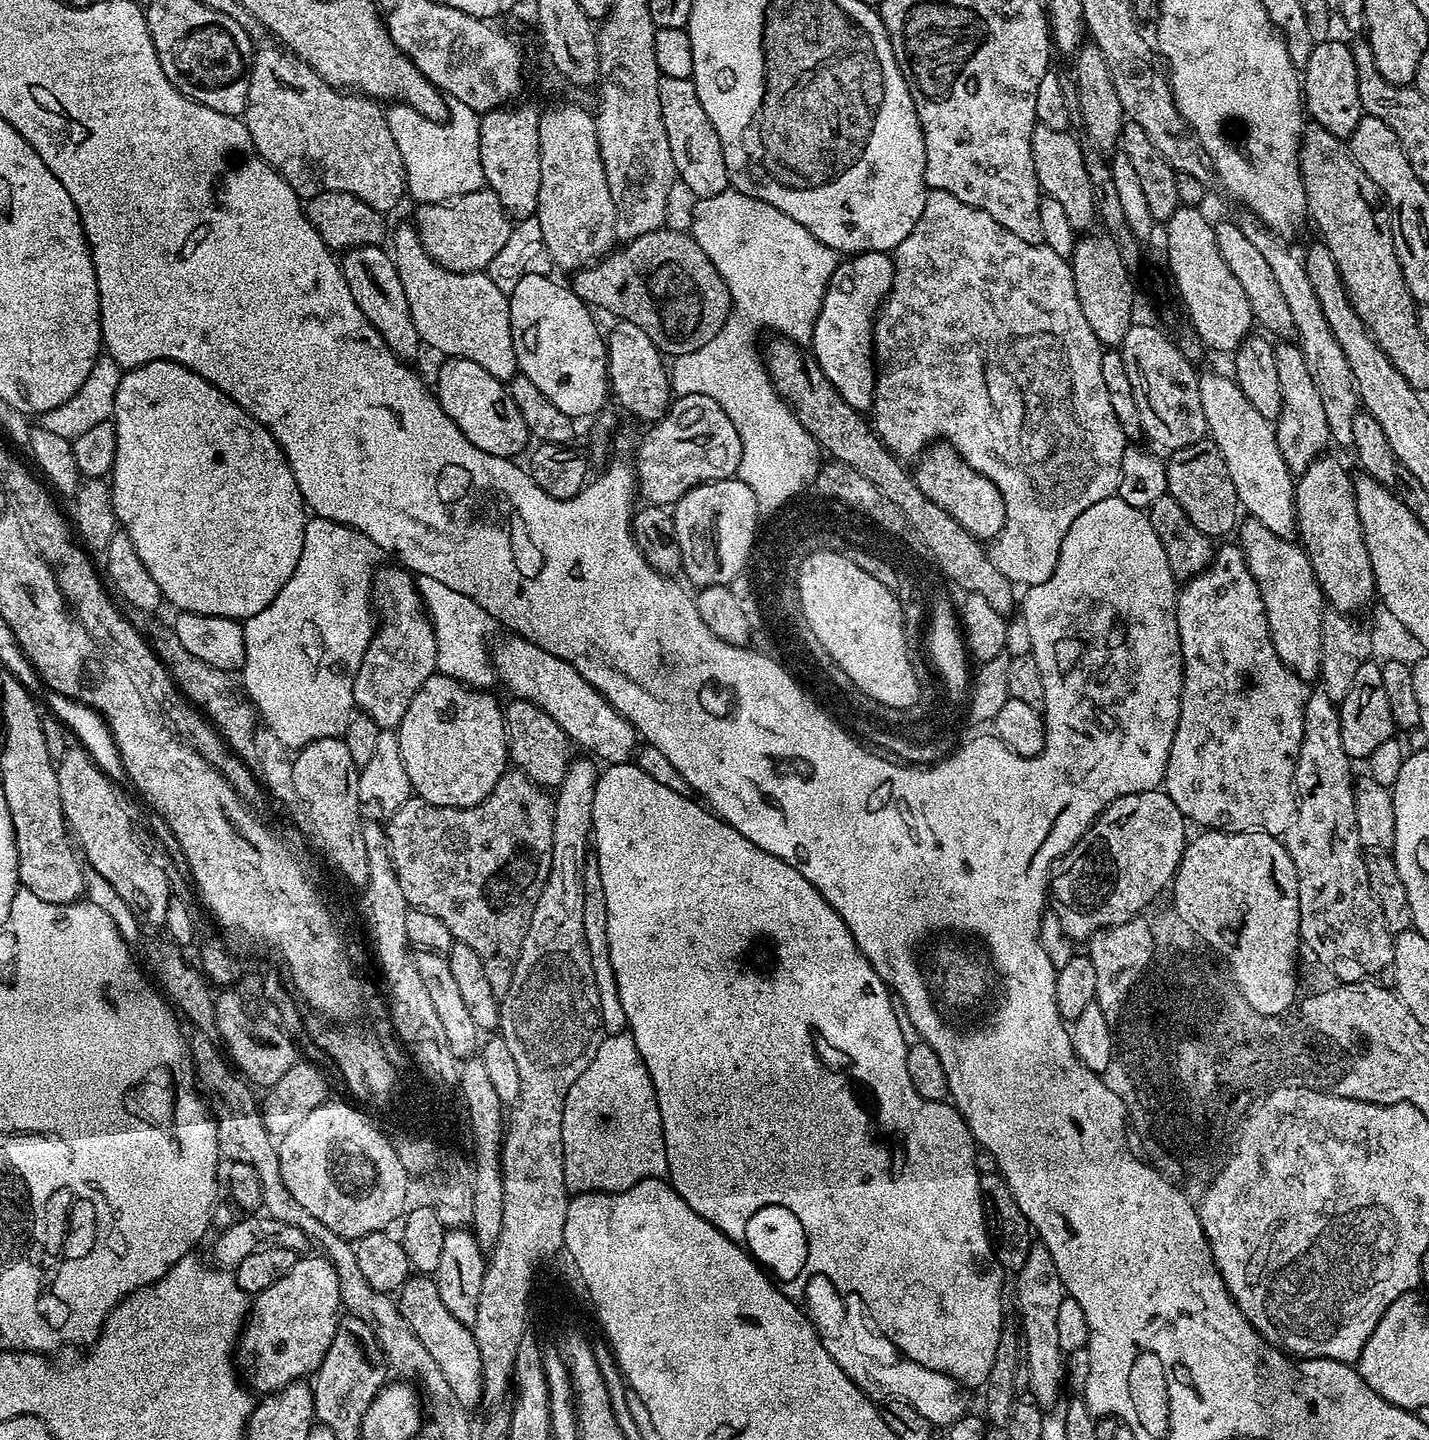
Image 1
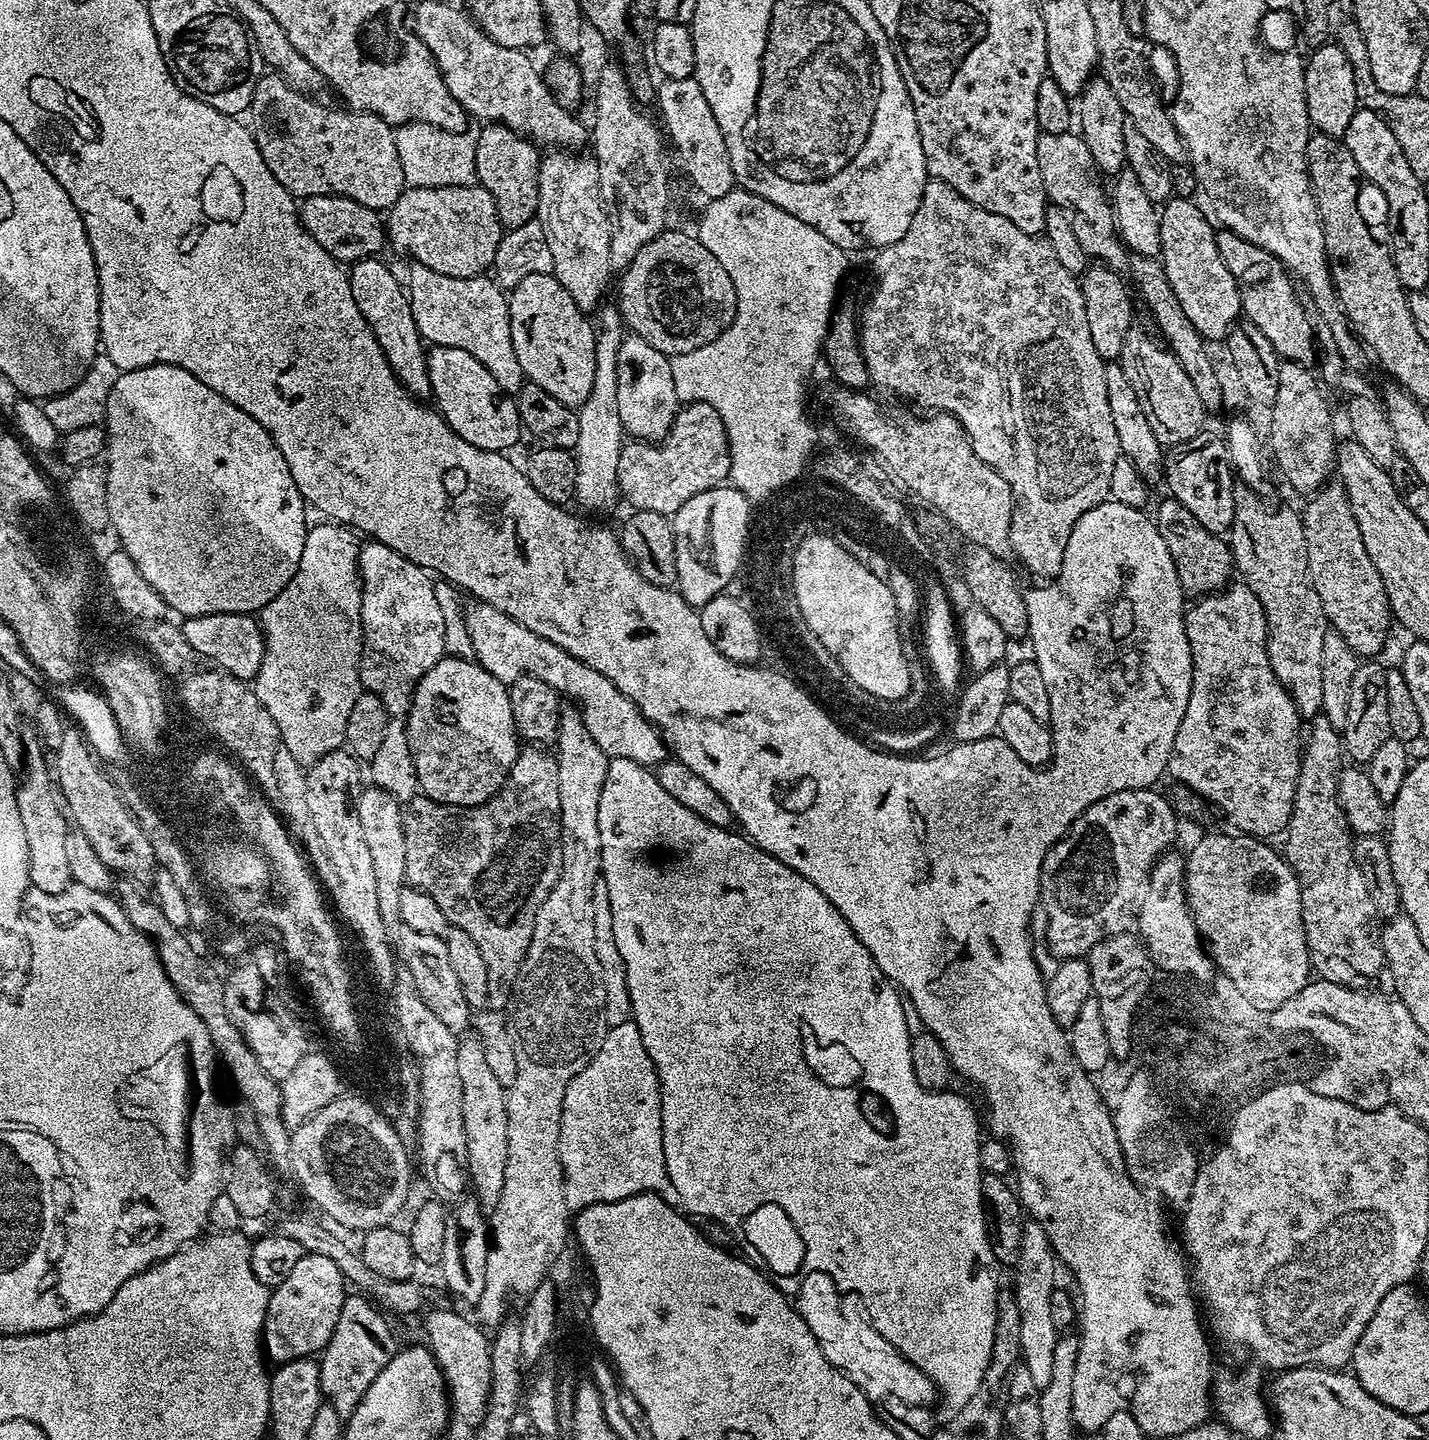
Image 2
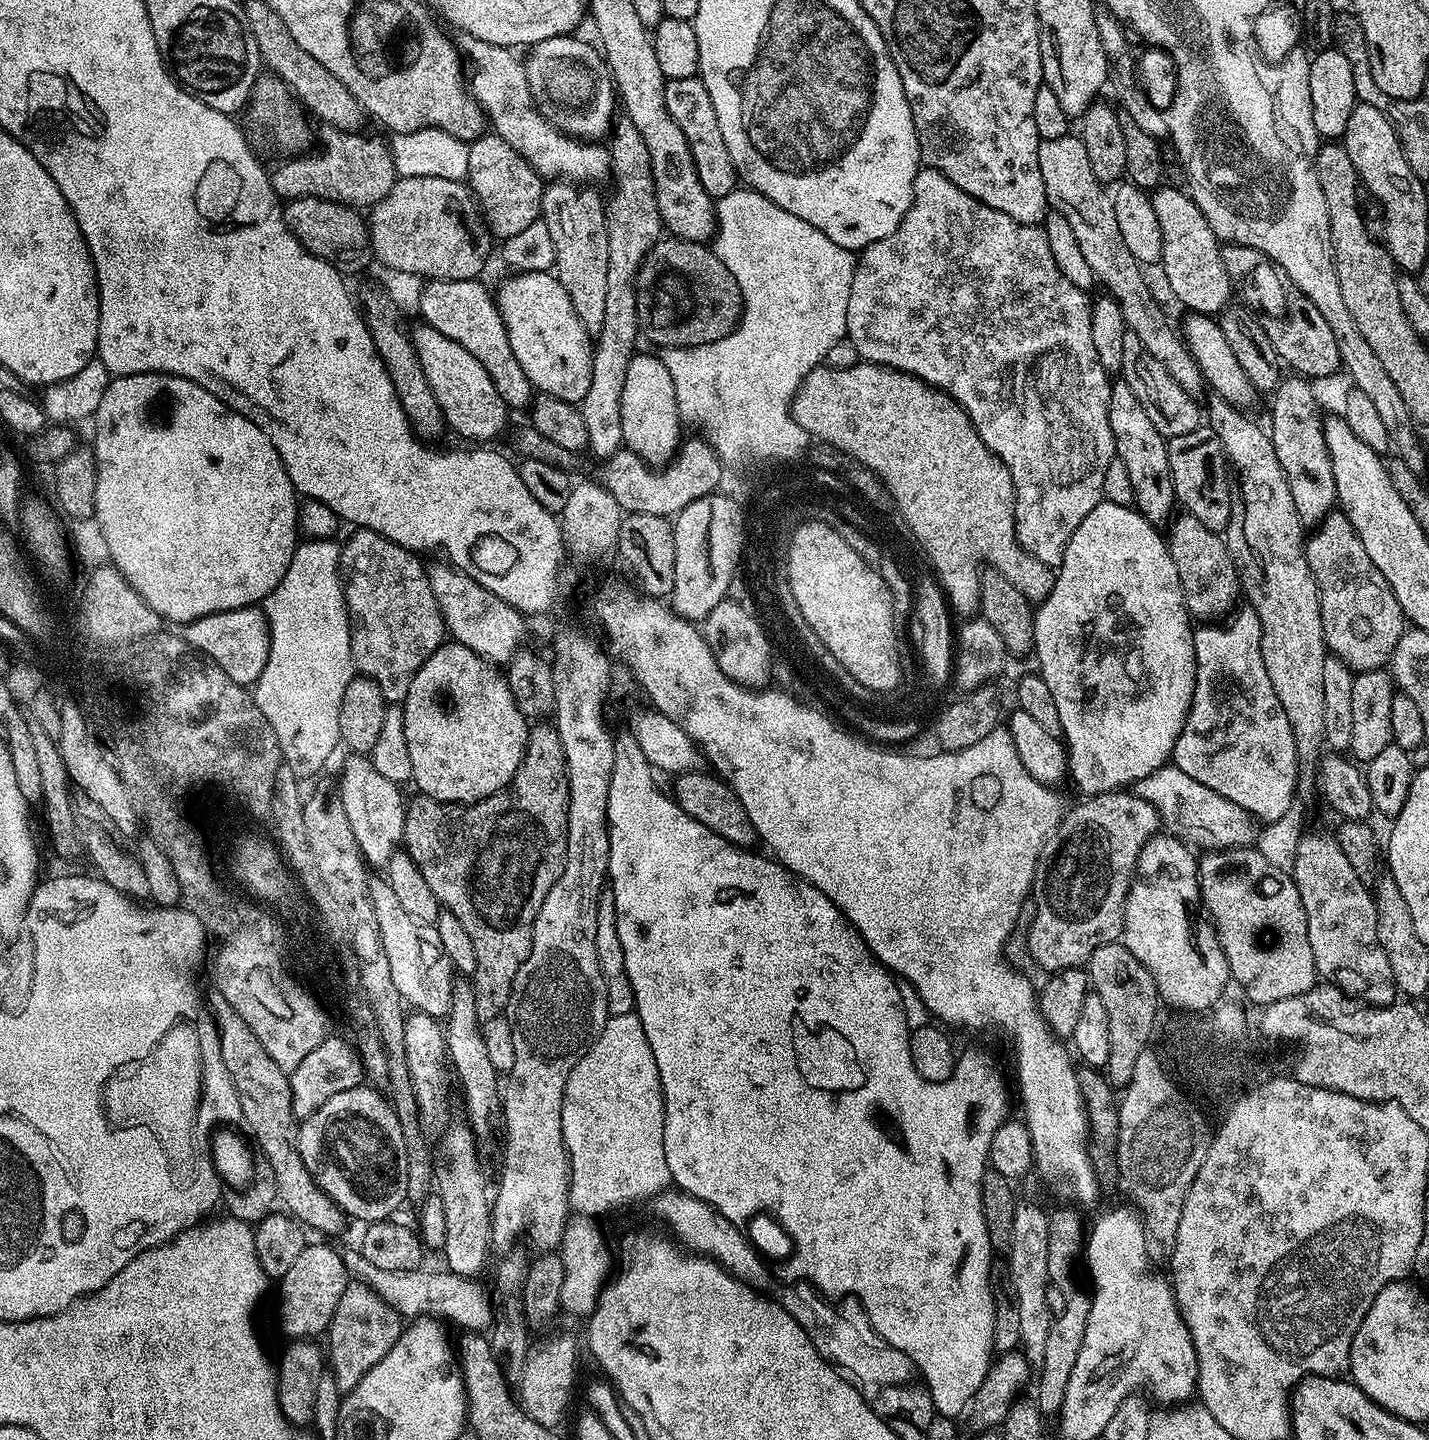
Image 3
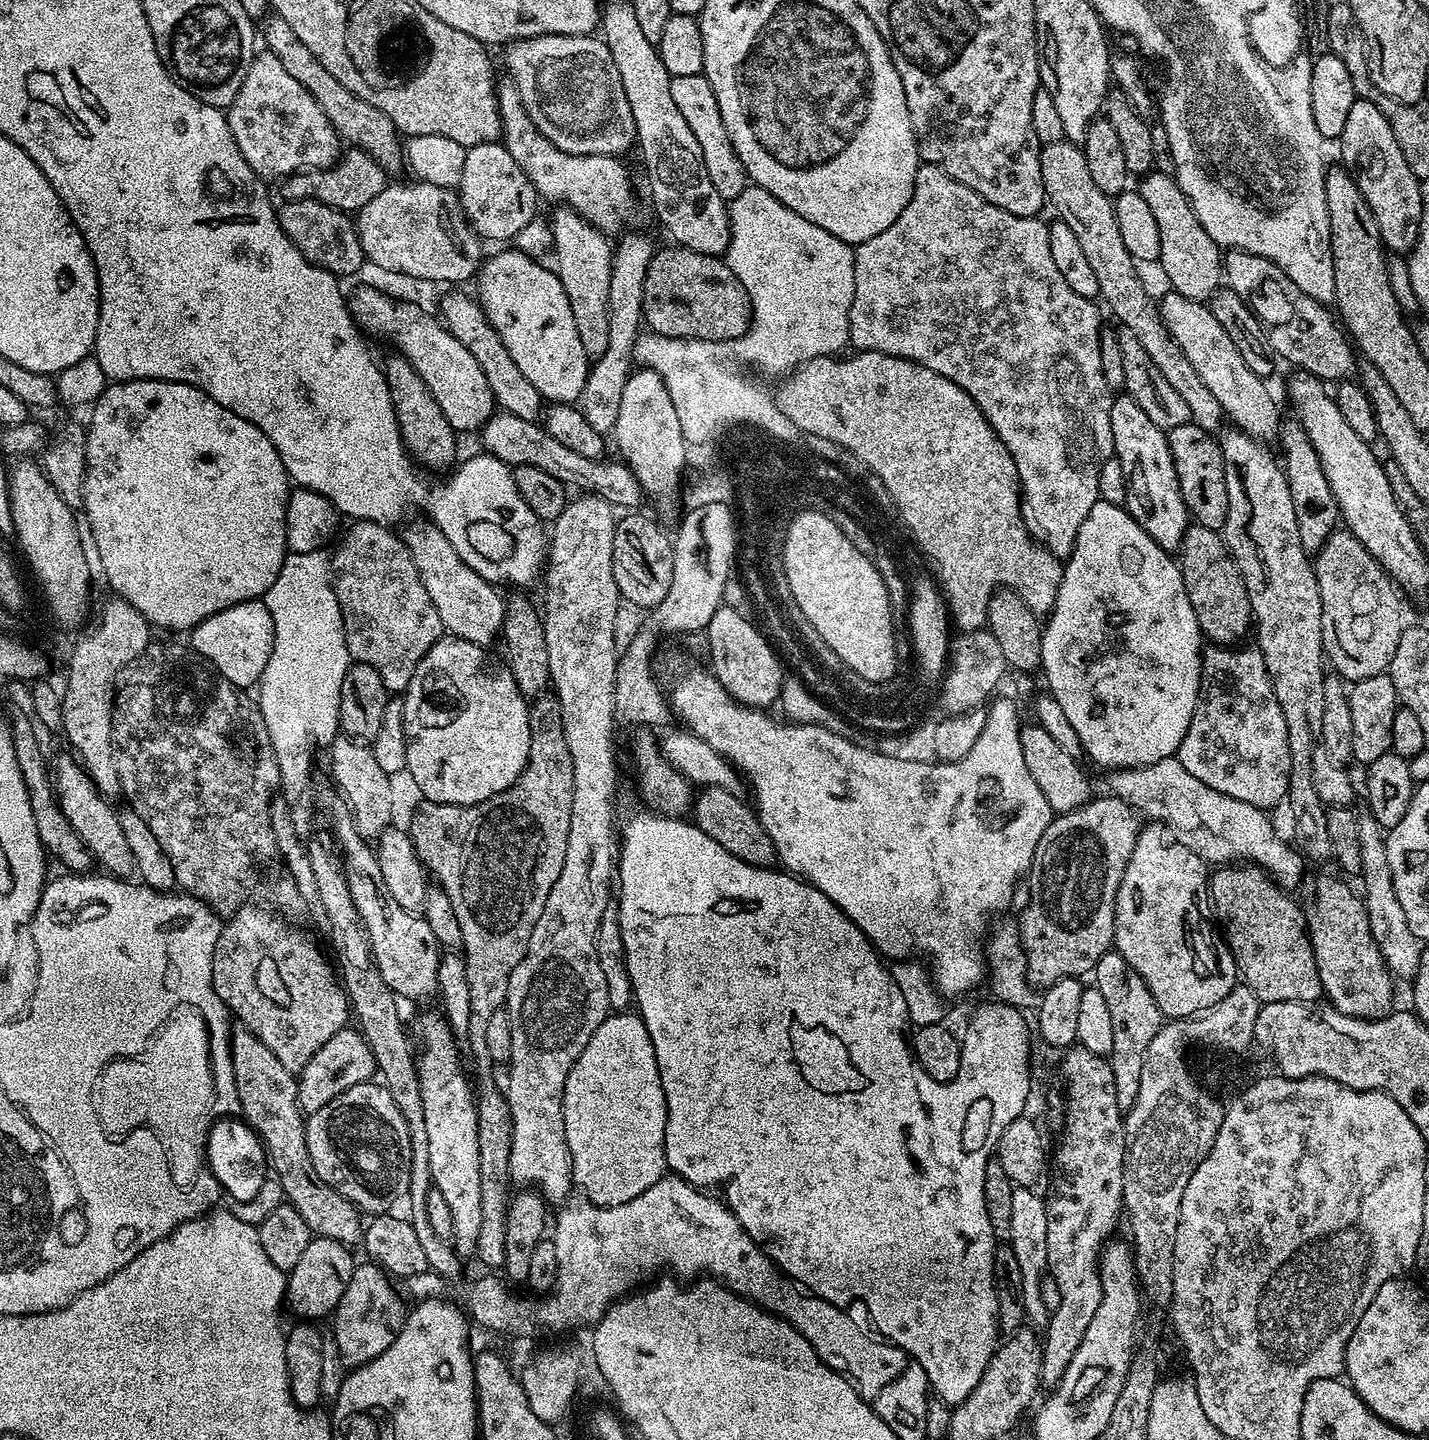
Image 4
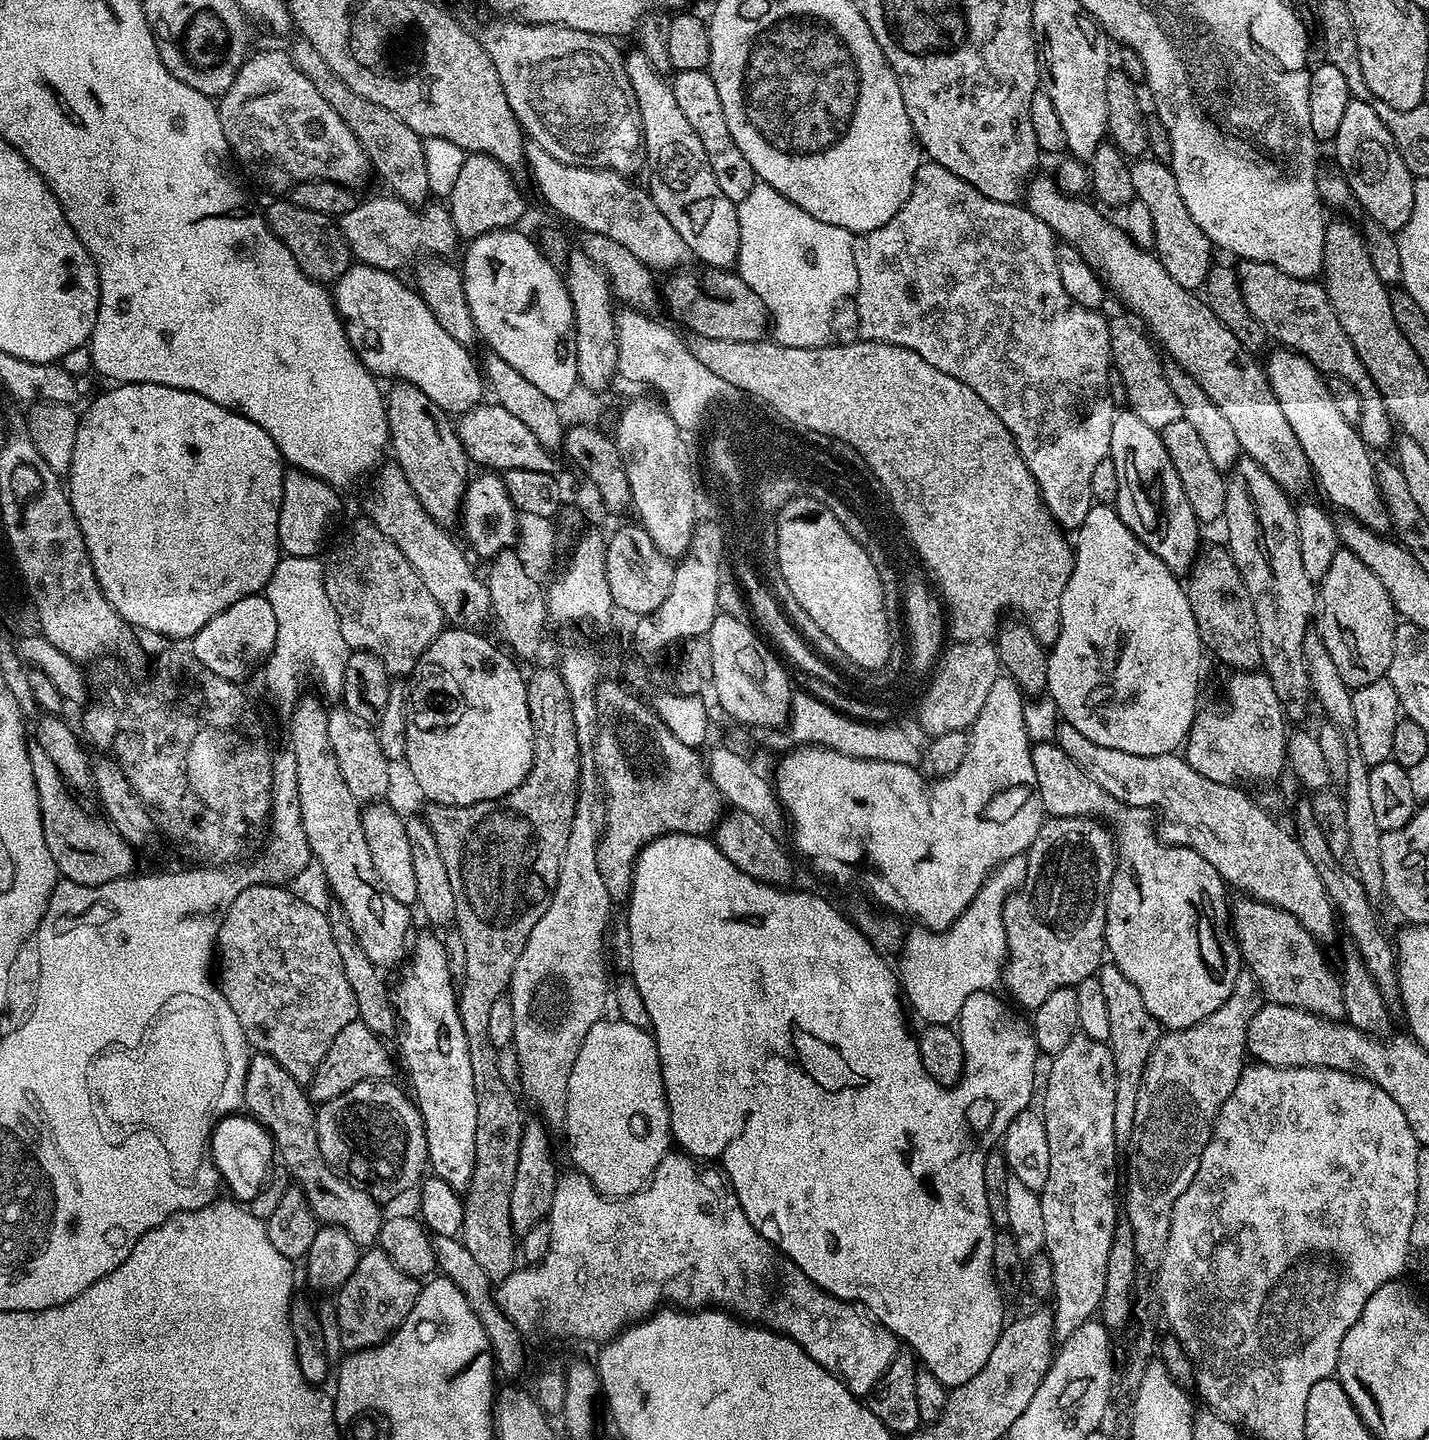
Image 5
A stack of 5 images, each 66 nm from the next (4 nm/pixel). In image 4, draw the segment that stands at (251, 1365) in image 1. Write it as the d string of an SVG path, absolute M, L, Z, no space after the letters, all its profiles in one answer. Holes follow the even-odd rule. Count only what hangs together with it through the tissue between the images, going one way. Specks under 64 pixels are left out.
M315 1237L306 1246L302 1258L298 1258L291 1272L287 1273L288 1291L286 1293L287 1307L297 1312L299 1319L304 1322L320 1322L320 1319L331 1317L335 1312L342 1294L352 1277L354 1259L349 1245L340 1244L330 1238Z

